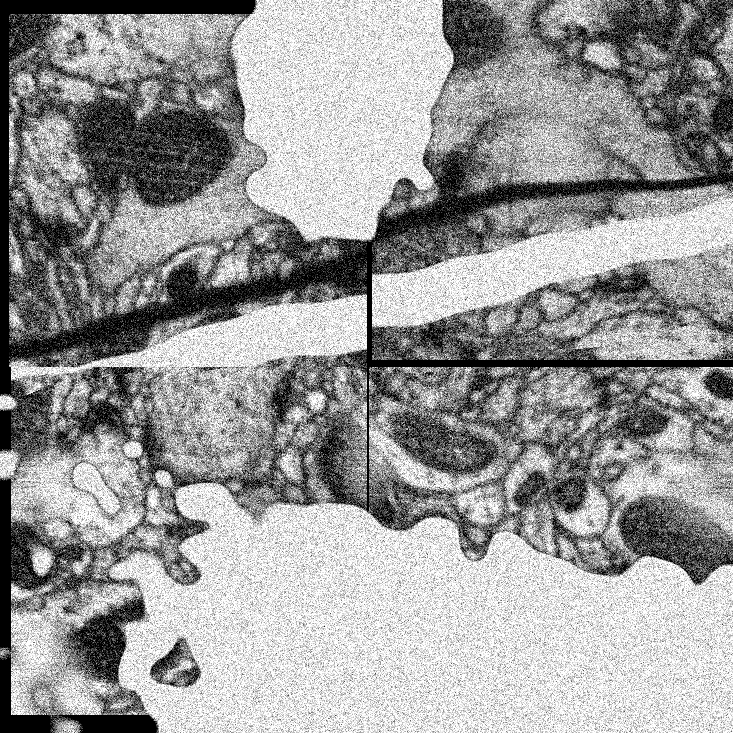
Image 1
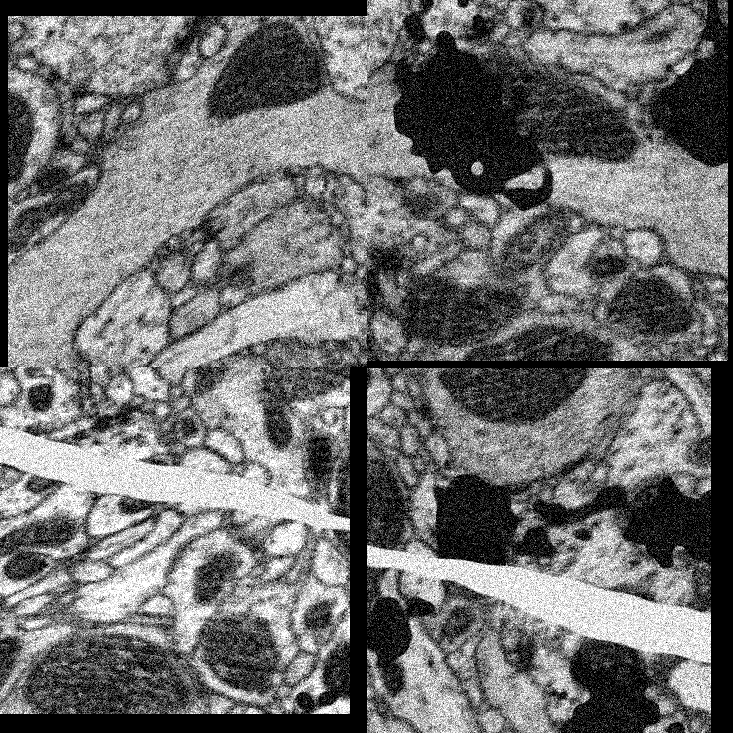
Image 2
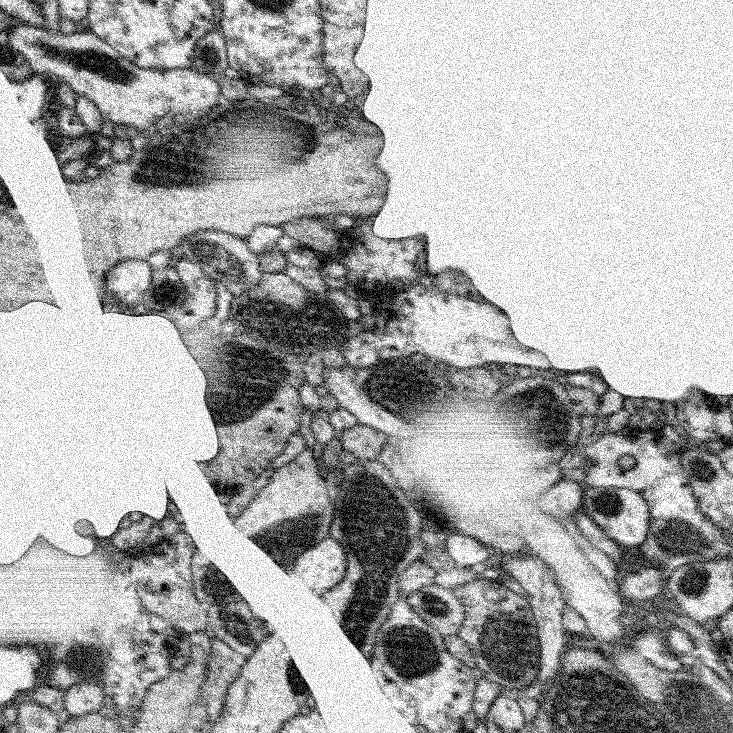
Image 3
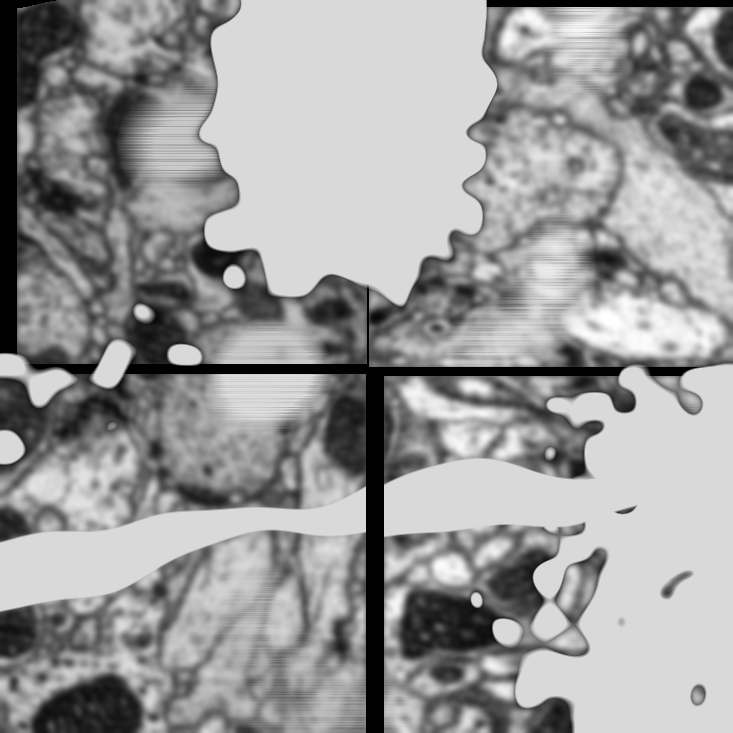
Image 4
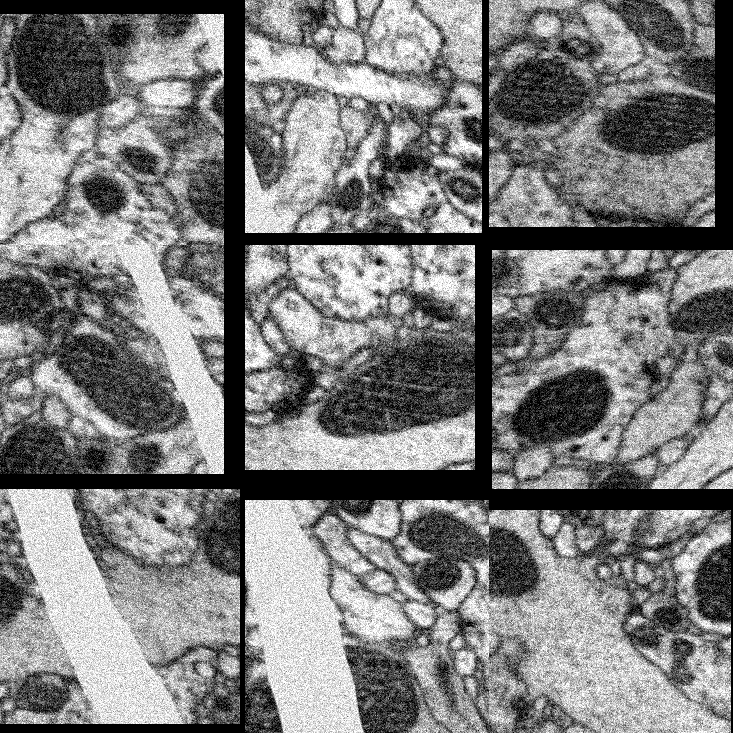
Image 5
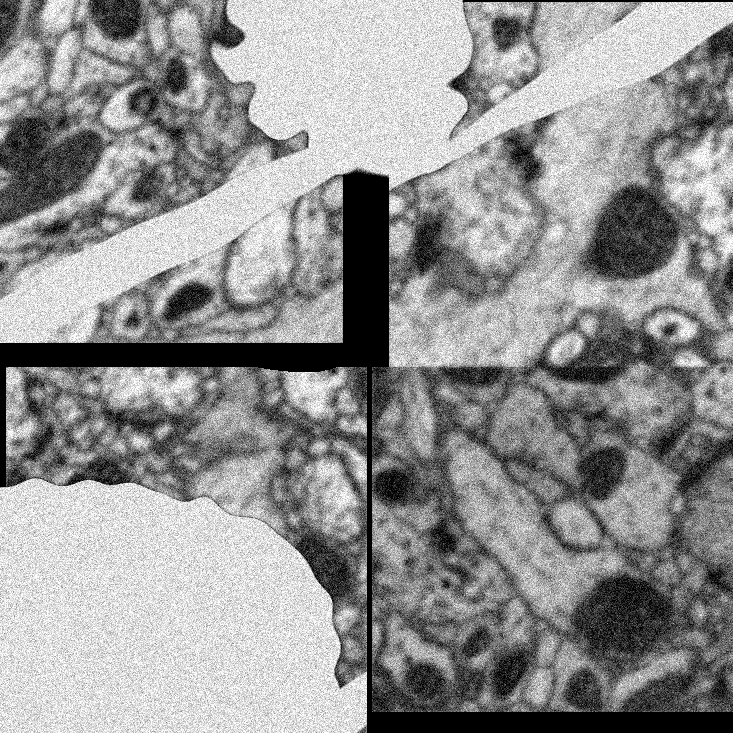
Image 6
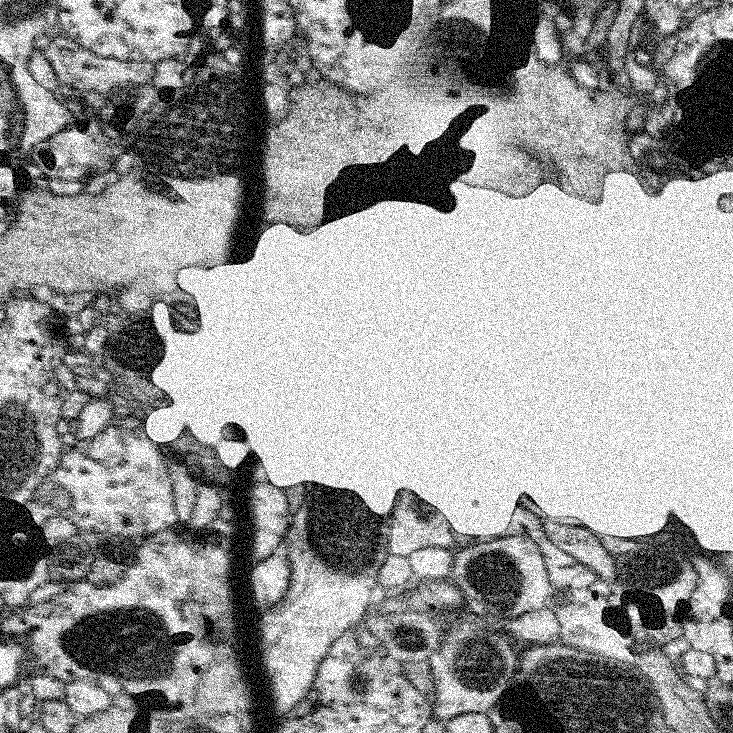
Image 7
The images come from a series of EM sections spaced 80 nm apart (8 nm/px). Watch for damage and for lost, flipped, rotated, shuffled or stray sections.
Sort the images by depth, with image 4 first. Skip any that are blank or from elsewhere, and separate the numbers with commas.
4, 1, 6, 7, 5, 2, 3

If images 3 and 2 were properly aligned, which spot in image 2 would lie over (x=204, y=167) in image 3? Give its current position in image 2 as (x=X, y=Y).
(x=543, y=131)

